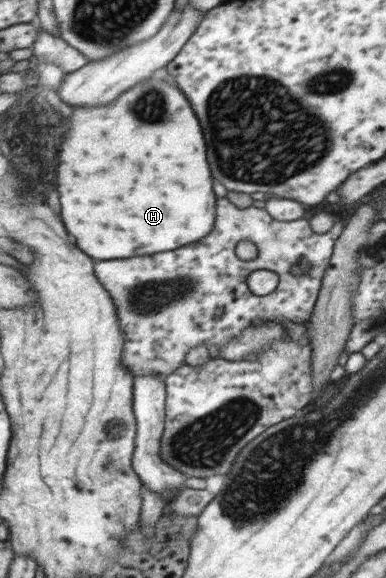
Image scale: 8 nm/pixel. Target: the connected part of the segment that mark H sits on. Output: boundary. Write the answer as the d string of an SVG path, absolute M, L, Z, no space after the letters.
M161 74L151 76L139 84L126 90L117 100L101 106L71 106L64 107L64 116L71 116L67 122L65 138L61 142L59 150L59 166L57 166L57 192L61 202L61 216L65 222L65 228L71 236L75 236L77 246L97 260L115 260L119 258L131 258L131 256L145 256L145 254L157 254L167 250L179 249L181 246L195 245L201 238L207 237L215 224L215 194L213 194L213 180L211 170L207 162L207 148L203 140L203 130L199 126L199 120L195 118L195 111L184 92L171 81L163 79Z

